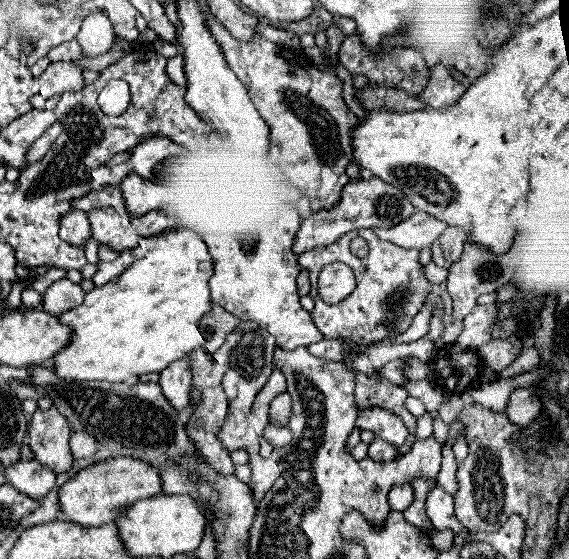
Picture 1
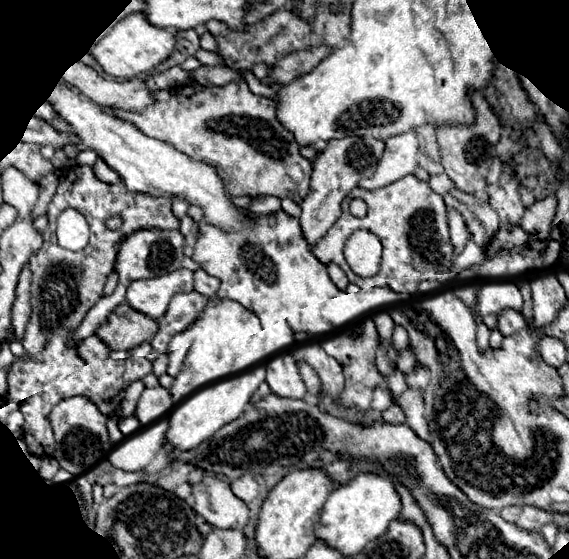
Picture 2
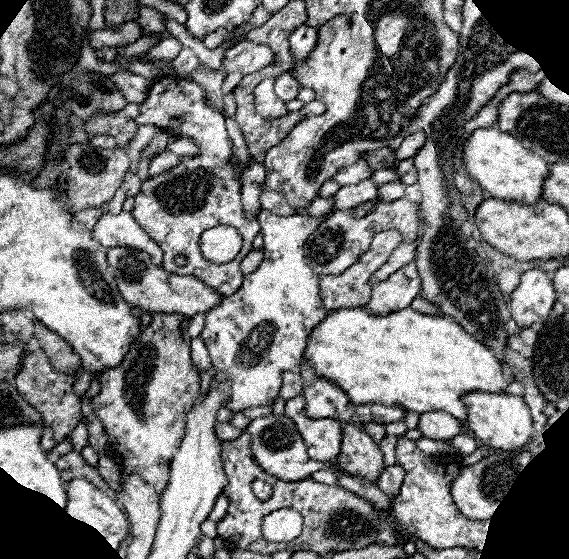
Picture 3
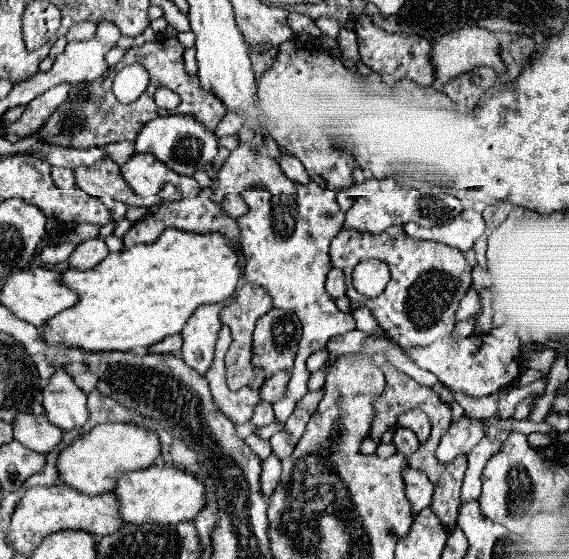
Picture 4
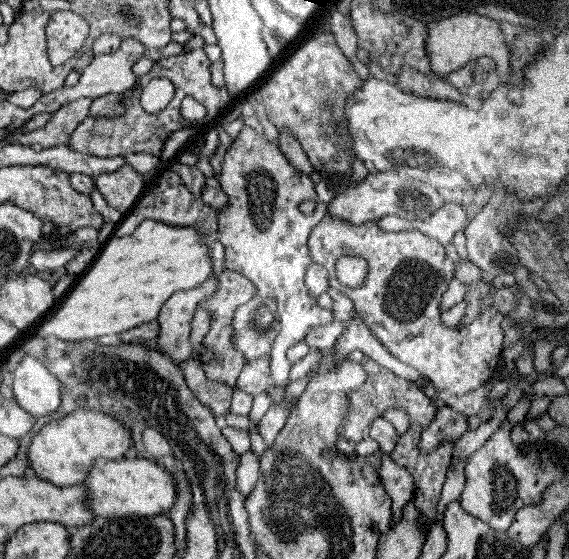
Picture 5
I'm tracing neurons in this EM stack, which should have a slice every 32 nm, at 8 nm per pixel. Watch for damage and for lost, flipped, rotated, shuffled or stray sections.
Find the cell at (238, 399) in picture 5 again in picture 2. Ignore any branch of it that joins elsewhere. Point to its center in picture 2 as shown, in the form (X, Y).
(382, 399)

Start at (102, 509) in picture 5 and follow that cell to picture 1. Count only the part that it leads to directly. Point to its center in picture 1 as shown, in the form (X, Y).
(171, 524)

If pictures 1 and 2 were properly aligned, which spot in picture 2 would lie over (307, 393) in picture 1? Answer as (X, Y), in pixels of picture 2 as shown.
(416, 318)

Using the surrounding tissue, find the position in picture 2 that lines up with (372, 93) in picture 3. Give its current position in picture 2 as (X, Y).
(482, 406)

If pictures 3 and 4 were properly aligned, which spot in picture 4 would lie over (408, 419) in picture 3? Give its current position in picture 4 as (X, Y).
(115, 243)

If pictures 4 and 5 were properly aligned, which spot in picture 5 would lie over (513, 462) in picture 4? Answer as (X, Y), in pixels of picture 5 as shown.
(496, 458)

